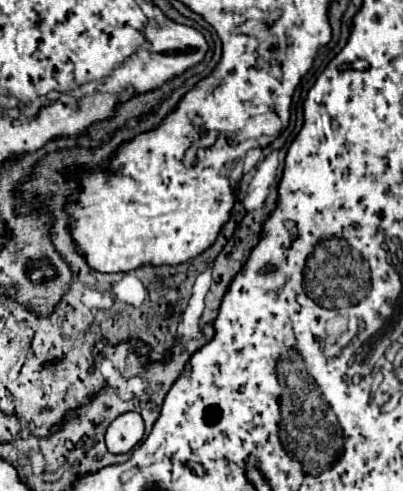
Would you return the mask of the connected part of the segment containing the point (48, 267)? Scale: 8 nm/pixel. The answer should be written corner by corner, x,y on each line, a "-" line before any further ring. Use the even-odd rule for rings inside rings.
35,259
27,263
27,277
37,285
43,281
51,281
57,277
57,269
51,265
49,259

